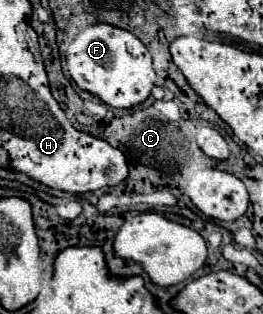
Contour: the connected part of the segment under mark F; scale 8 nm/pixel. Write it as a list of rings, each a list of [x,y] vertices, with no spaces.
[[[108,24],[88,26],[74,38],[66,50],[66,68],[80,90],[94,94],[112,108],[132,108],[144,102],[156,86],[156,72],[146,46],[132,32]]]

